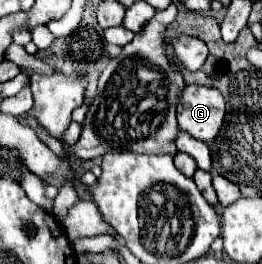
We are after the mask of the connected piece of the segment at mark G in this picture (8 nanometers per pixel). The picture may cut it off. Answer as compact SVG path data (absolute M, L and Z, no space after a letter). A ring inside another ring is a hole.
M185 85L177 105L179 129L187 131L199 141L211 143L225 117L225 99L215 87Z

